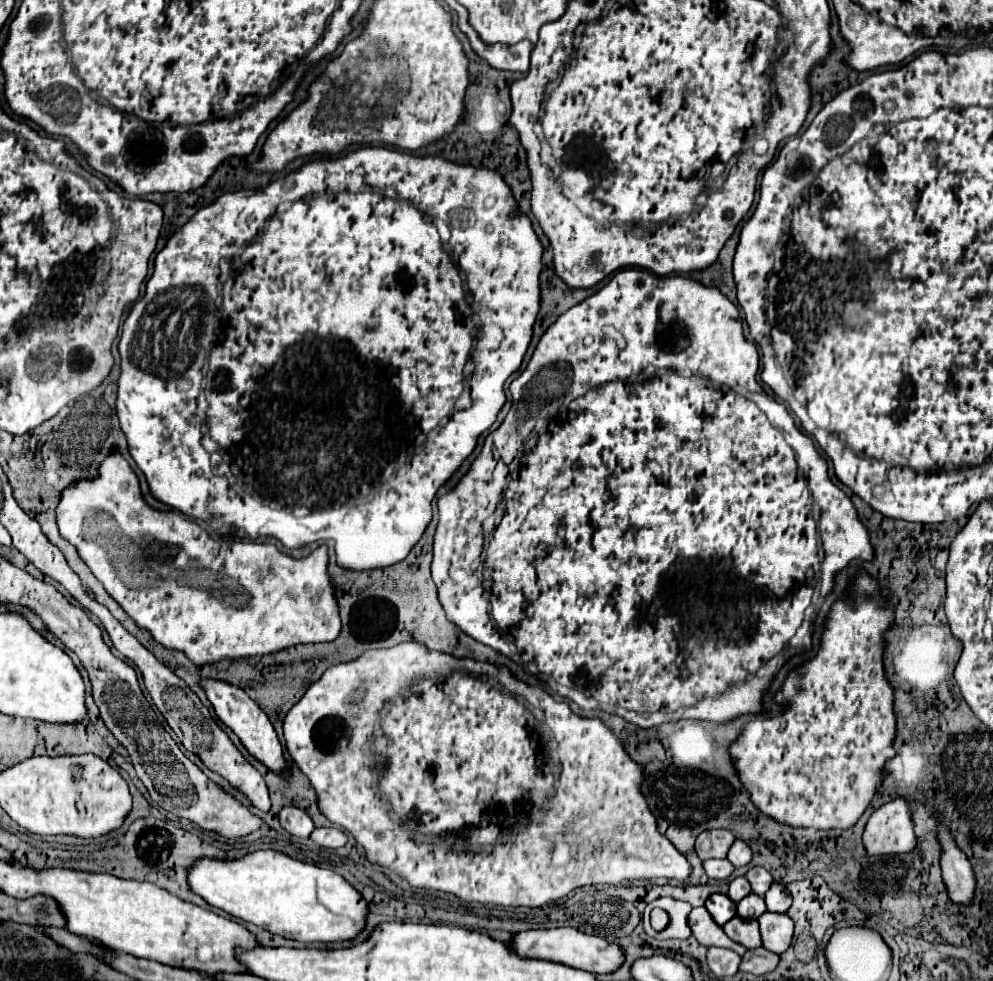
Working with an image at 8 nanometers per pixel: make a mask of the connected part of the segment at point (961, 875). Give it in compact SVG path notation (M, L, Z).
M938 828L938 840L944 848L942 852L942 874L952 902L968 904L974 894L974 874L968 858L960 852L946 828Z

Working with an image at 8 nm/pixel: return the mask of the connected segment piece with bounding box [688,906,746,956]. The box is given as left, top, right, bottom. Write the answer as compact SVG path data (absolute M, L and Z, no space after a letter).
M704 906L700 908L692 908L690 916L688 916L690 928L692 928L692 936L706 948L710 946L722 946L722 948L730 948L734 952L738 952L740 956L744 956L746 948L734 940L730 940L724 930L710 918L708 910Z

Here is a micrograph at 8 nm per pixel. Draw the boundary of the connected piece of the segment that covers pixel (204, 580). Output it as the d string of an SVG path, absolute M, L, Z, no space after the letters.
M118 450L110 452L98 466L96 476L94 478L84 478L84 480L72 480L70 486L66 486L60 494L60 502L54 510L56 514L56 524L58 530L62 534L64 540L68 540L76 550L78 556L84 560L84 564L92 570L92 574L104 584L104 590L124 608L124 612L138 622L140 628L146 628L152 638L162 644L164 648L170 650L178 650L186 656L190 656L198 666L204 664L216 664L220 660L236 660L236 658L250 658L250 656L266 656L272 652L280 652L298 644L310 644L310 642L330 642L336 640L340 634L340 610L338 610L338 598L336 598L336 590L332 584L332 578L328 574L328 549L322 545L310 556L306 558L292 558L288 554L278 552L278 548L274 544L236 544L236 540L222 540L222 538L212 538L208 536L198 524L190 522L190 520L182 520L178 512L170 512L170 510L156 510L152 506L148 506L148 502L142 496L140 490L140 480L134 474L134 470L130 468L130 464L126 462L126 458L122 458L122 454Z

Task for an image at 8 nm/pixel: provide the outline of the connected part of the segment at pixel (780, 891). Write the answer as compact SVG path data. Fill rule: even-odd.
M772 882L770 890L766 892L766 906L770 912L786 912L792 904L792 898L790 898L790 892L786 890L786 886L778 884L778 882Z

